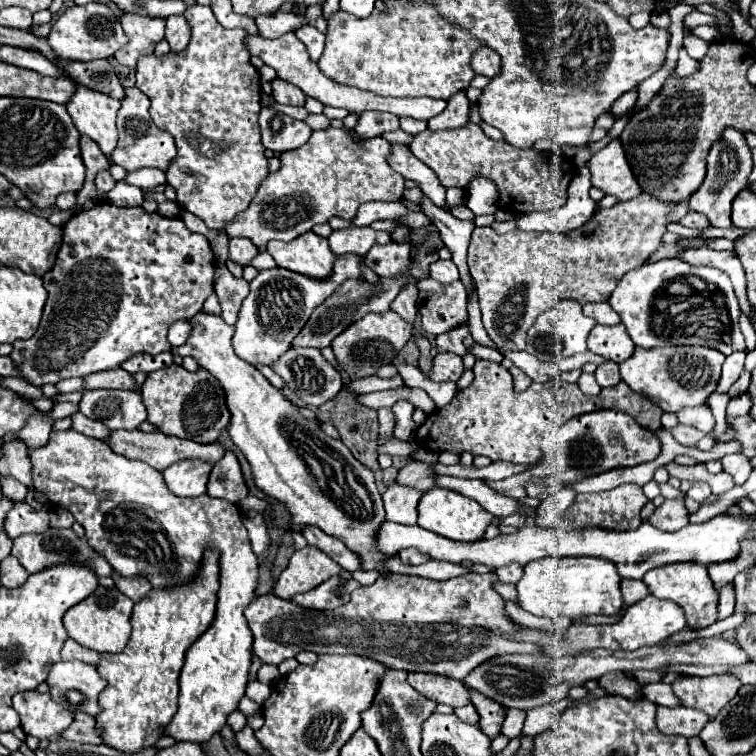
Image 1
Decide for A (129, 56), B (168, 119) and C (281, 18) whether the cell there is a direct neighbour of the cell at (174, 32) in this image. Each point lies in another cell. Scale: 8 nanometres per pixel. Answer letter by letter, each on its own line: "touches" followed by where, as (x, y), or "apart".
A: touches (164, 29)
B: touches (189, 37)
C: apart

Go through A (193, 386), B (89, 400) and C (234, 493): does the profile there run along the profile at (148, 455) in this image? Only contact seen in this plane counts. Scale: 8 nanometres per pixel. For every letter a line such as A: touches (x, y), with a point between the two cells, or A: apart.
A: touches (185, 437)
B: touches (124, 429)
C: touches (219, 459)

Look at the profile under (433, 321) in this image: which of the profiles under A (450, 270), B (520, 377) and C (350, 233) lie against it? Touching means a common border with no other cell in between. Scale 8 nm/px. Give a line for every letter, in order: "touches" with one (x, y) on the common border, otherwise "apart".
A: touches (442, 283)
B: apart
C: apart

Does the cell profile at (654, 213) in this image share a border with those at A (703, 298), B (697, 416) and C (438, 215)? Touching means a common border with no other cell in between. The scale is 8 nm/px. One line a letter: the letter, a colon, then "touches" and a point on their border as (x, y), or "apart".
A: touches (622, 276)
B: apart
C: touches (466, 255)

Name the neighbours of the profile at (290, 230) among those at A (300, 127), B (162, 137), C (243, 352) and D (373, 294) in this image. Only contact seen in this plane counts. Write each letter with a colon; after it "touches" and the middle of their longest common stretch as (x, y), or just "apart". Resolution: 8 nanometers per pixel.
A: touches (297, 148)
B: apart
C: apart
D: apart

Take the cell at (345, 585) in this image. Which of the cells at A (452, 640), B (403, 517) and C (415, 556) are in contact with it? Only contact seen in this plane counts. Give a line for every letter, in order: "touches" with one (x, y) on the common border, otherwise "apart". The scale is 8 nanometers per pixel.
A: touches (325, 609)
B: apart
C: apart

